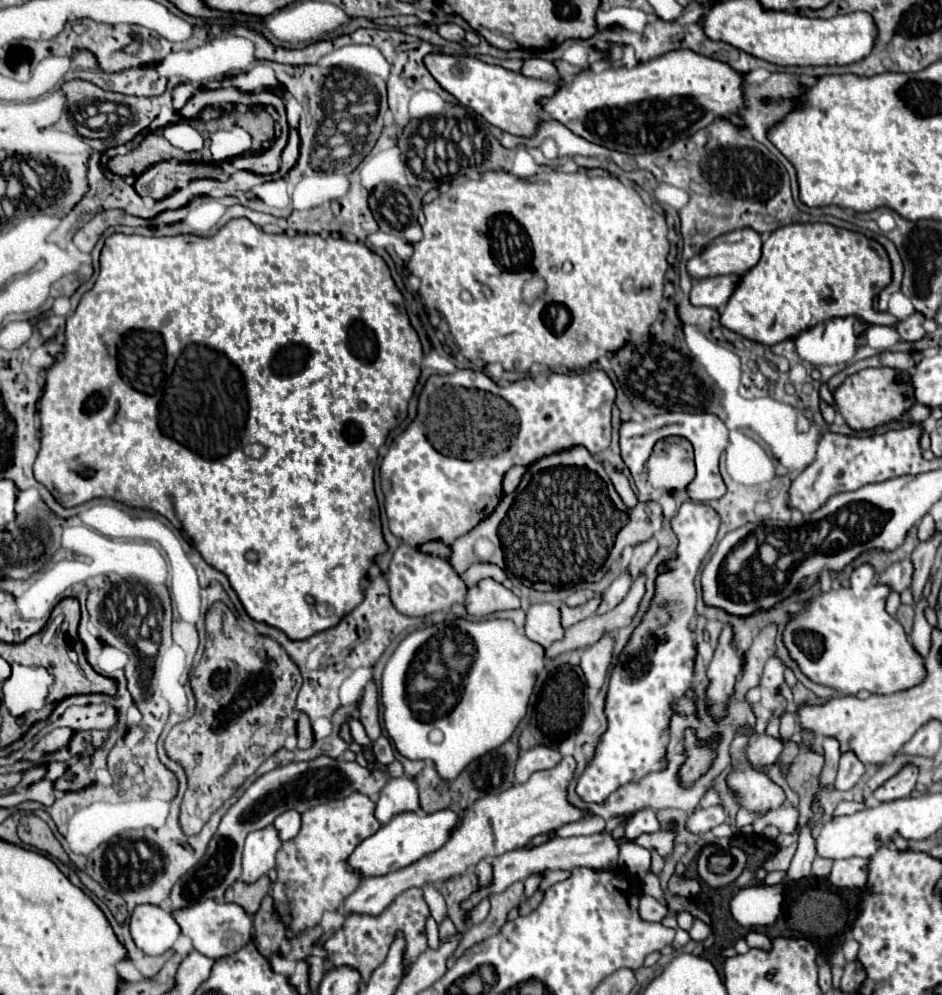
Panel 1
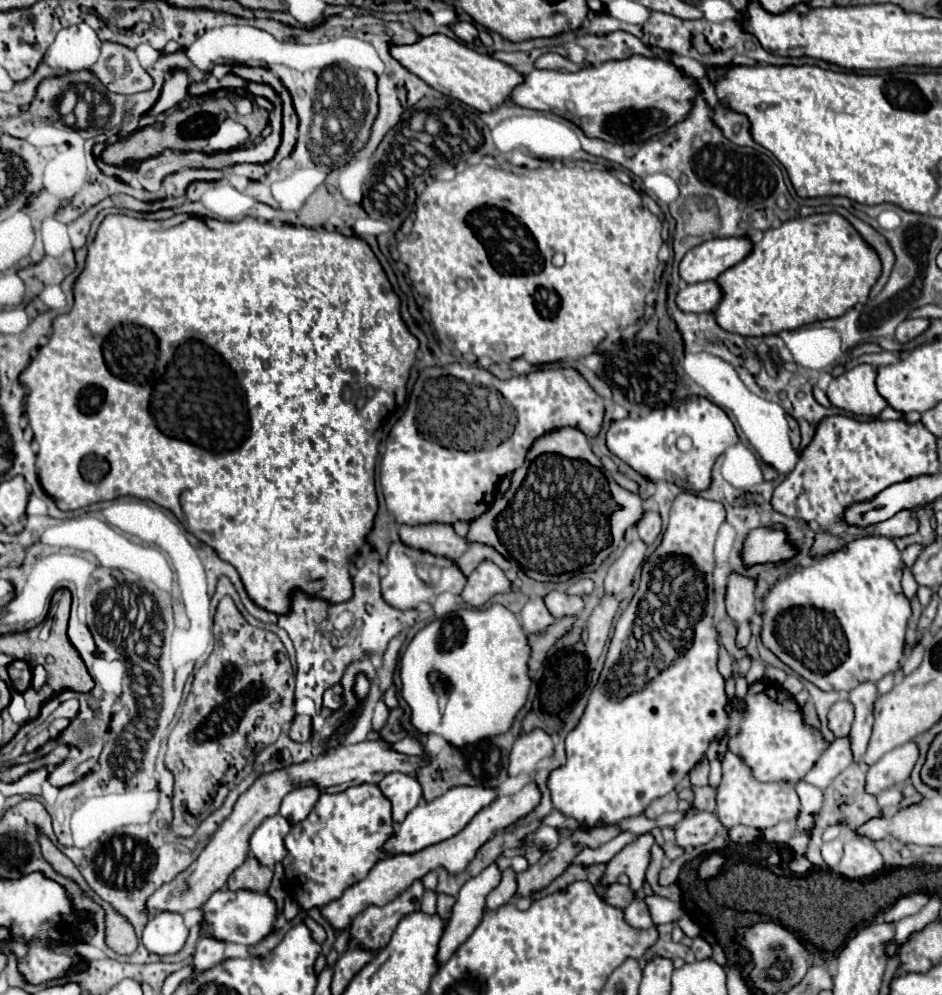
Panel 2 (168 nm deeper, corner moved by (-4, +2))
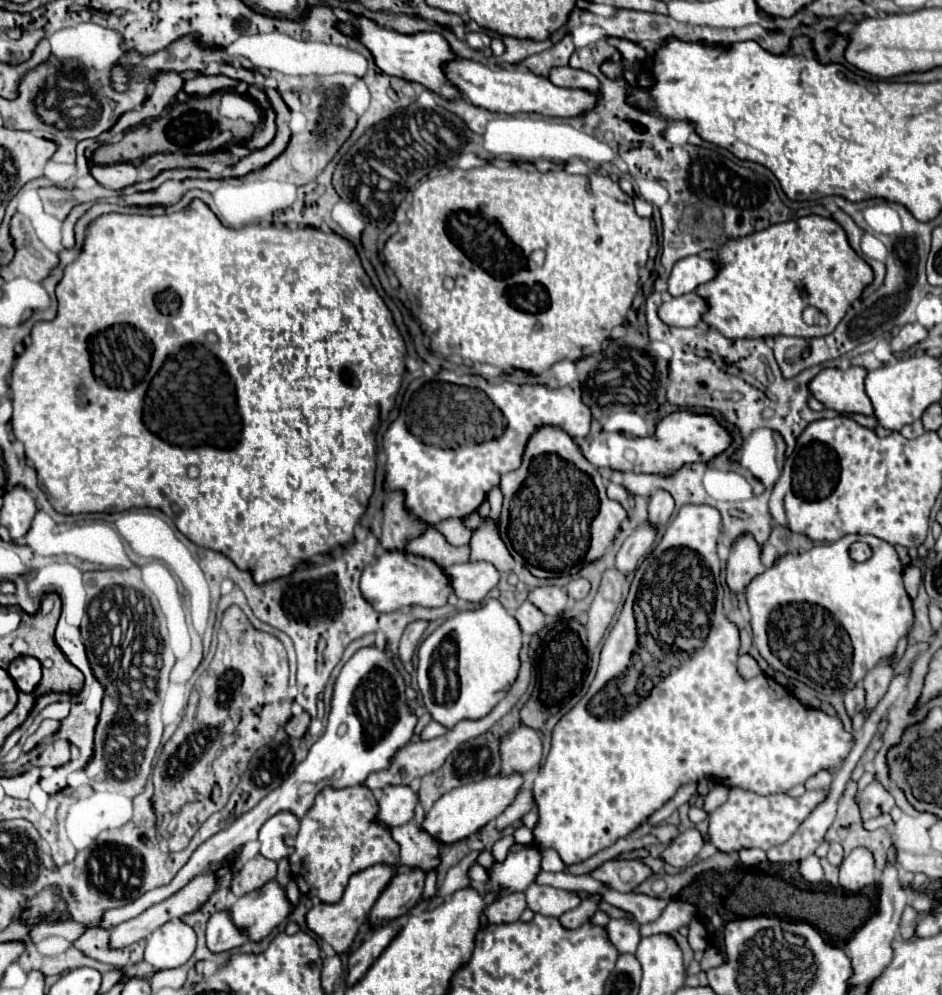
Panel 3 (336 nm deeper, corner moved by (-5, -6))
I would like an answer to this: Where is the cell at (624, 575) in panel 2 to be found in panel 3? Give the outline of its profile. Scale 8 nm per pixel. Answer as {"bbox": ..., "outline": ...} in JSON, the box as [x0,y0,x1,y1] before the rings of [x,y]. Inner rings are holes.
{"bbox":[617,522,659,574],"outline":[[[645,522],[643,526],[639,526],[621,546],[621,550],[617,552],[617,570],[629,574],[633,572],[653,550],[653,542],[657,538],[659,526]]]}

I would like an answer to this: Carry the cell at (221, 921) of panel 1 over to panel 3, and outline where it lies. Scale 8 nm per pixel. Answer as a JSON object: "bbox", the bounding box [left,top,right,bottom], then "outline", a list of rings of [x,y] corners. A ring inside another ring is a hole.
{"bbox":[229,880,293,942],"outline":[[[269,880],[265,886],[245,894],[229,908],[237,926],[241,926],[249,940],[255,942],[279,926],[291,914],[291,910],[293,904],[287,900],[285,888],[277,880]]]}

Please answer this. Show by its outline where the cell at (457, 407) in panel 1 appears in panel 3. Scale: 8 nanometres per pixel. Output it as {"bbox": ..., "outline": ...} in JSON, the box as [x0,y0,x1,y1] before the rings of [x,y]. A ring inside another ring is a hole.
{"bbox":[383,370,591,524],"outline":[[[441,370],[431,380],[417,378],[407,386],[399,416],[383,436],[389,488],[401,488],[405,492],[407,510],[413,510],[413,514],[429,524],[445,518],[463,518],[479,508],[487,492],[499,484],[503,474],[517,470],[525,442],[539,426],[547,424],[563,428],[577,440],[589,434],[591,414],[581,400],[579,384],[553,390],[547,386],[517,386],[511,382],[489,384],[477,374],[455,374],[453,370]]]}

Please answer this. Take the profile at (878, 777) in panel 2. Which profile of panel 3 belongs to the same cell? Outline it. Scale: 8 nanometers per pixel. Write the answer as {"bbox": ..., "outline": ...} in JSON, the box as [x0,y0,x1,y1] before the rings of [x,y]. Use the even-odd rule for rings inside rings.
{"bbox":[859,782,895,820],"outline":[[[871,782],[863,794],[861,794],[861,802],[859,802],[859,810],[861,810],[861,820],[869,820],[881,814],[891,812],[891,808],[895,806],[893,796],[883,790],[883,786],[879,782]]]}

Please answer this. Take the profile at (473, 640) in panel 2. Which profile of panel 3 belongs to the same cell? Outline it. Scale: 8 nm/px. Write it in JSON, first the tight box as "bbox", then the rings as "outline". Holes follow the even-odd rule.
{"bbox":[417,598,521,728],"outline":[[[487,598],[475,610],[447,618],[419,646],[417,682],[433,720],[453,728],[465,718],[483,718],[507,694],[519,672],[521,628],[499,600]]]}

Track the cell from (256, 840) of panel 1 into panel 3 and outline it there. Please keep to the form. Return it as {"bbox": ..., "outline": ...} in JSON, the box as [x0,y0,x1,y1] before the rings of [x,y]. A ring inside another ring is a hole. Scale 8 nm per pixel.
{"bbox":[259,812,299,862],"outline":[[[277,812],[271,816],[259,830],[259,842],[261,842],[261,854],[269,860],[279,862],[281,858],[289,856],[291,846],[287,844],[287,838],[295,838],[299,830],[299,818],[293,812]]]}

